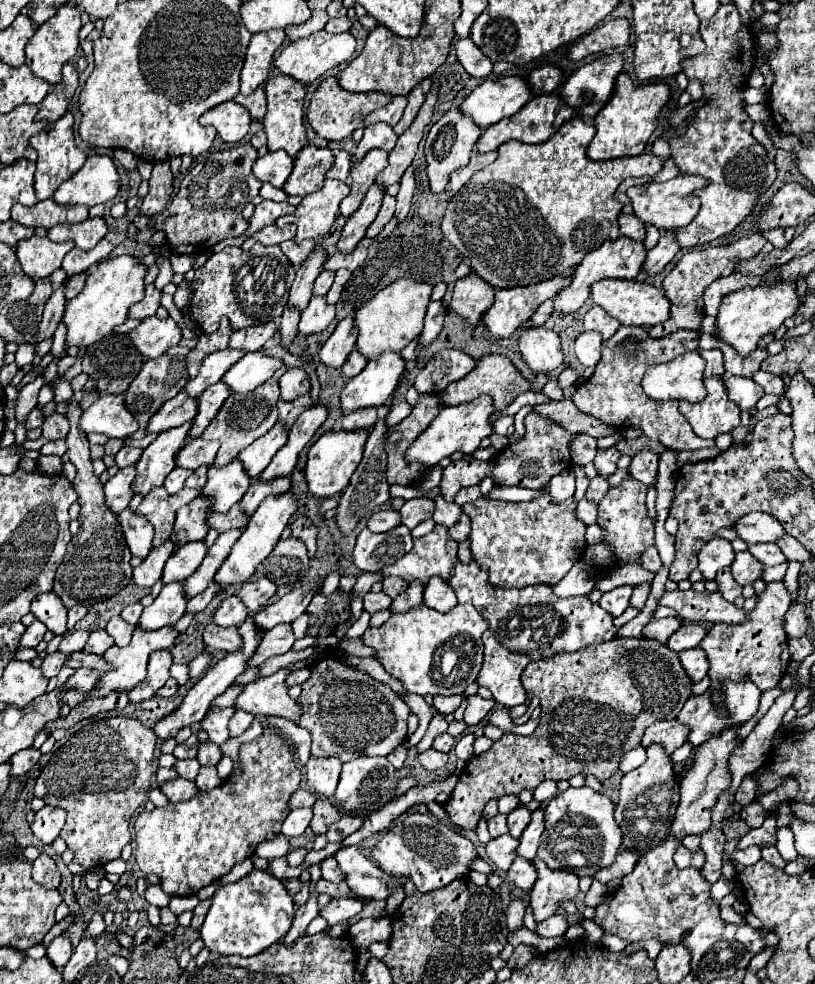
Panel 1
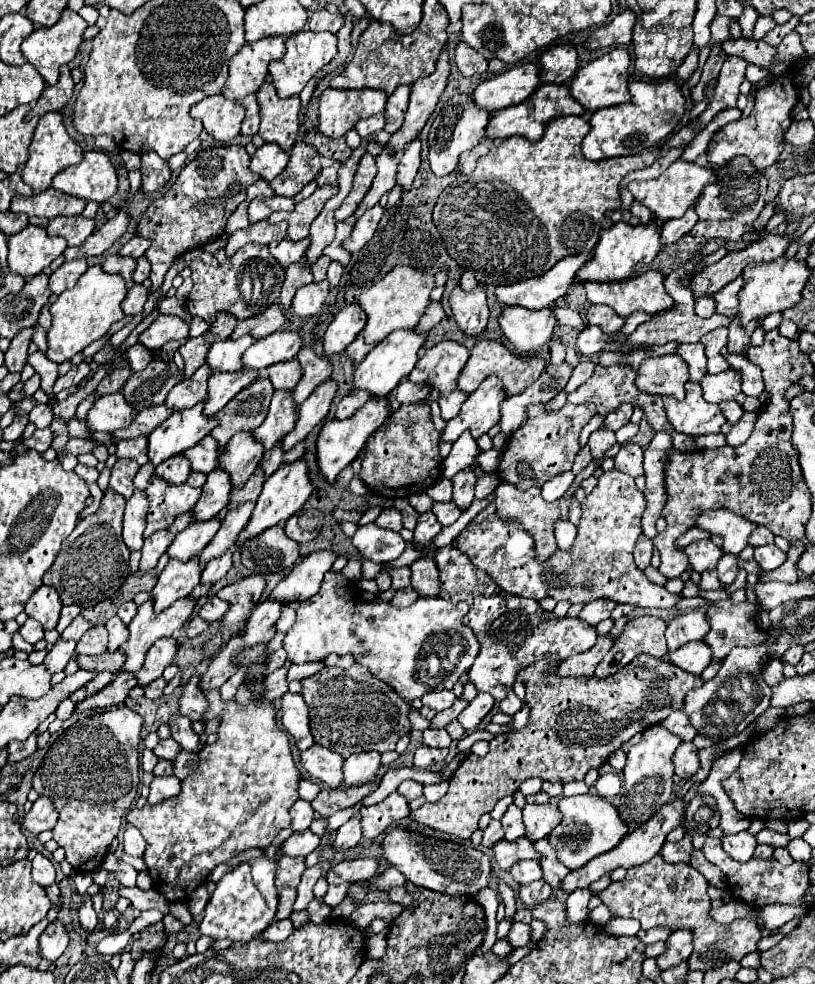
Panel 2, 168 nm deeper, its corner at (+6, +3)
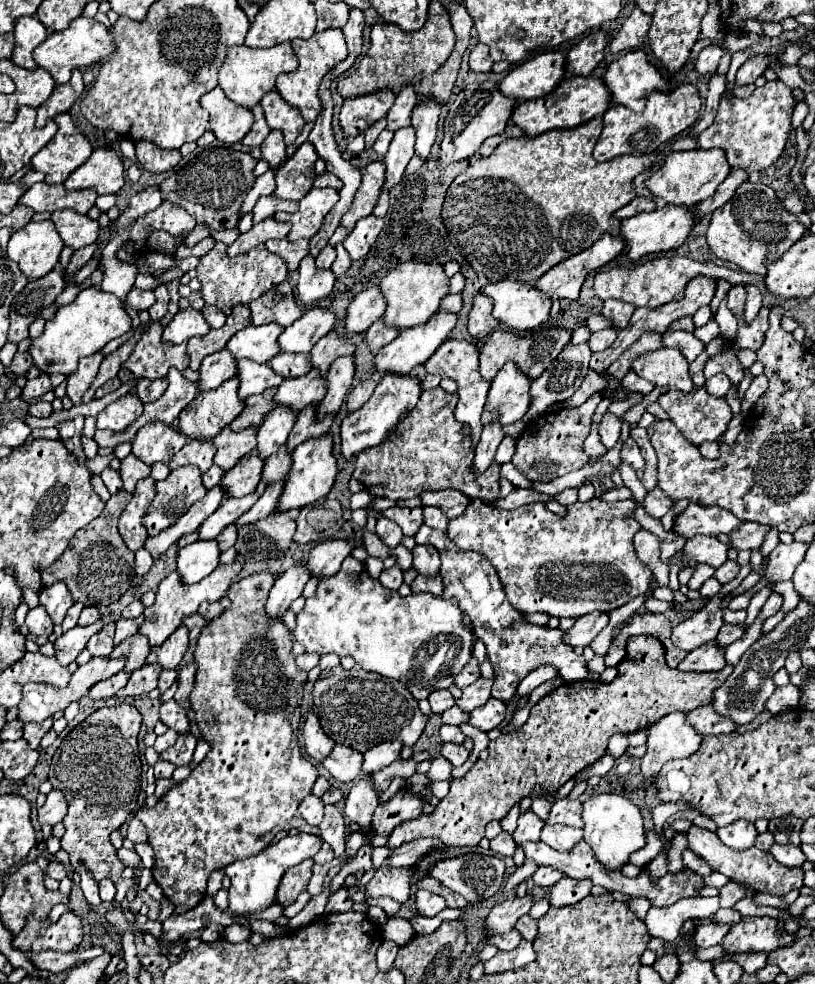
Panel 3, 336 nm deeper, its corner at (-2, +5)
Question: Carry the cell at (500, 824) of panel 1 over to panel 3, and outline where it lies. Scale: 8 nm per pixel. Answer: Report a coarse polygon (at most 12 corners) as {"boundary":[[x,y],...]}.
{"boundary":[[501,832],[491,840],[491,850],[513,856],[517,844],[511,834]]}

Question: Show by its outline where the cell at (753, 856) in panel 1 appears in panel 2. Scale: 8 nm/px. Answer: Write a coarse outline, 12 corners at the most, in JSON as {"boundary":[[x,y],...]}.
{"boundary":[[747,830],[721,838],[725,852],[737,862],[749,862],[757,846]]}

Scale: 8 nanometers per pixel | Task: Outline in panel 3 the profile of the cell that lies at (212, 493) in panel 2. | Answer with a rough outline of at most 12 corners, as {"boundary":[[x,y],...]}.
{"boundary":[[257,452],[243,456],[221,478],[225,498],[253,494],[263,462]]}

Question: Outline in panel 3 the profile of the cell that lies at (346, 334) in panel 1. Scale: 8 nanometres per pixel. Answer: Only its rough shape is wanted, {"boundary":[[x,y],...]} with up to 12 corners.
{"boundary":[[377,286],[359,292],[347,308],[345,330],[365,332],[385,312]]}

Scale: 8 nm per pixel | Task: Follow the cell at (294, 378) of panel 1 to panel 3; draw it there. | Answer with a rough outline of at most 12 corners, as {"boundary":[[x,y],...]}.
{"boundary":[[277,354],[269,366],[283,378],[305,376],[309,354]]}

